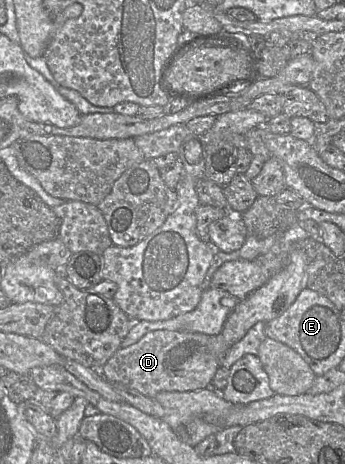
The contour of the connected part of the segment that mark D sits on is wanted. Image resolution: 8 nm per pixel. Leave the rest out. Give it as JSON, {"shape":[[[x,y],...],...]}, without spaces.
{"shape":[[[154,330],[145,334],[135,344],[119,348],[100,371],[109,383],[119,382],[150,398],[154,398],[161,391],[202,390],[211,387],[212,379],[222,366],[222,359],[230,347],[222,333],[207,335]]]}

